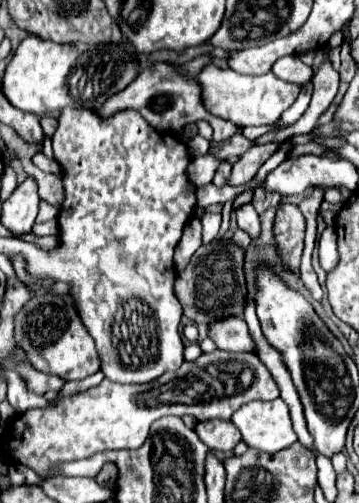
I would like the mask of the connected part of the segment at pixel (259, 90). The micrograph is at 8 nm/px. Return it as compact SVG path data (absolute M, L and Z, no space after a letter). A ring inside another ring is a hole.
M207 65L197 75L197 83L201 85L201 99L205 109L211 115L233 121L235 125L241 125L241 127L273 125L281 117L281 113L293 105L293 101L301 91L299 85L281 81L273 73L253 77L253 75L239 75L231 69L221 69L215 65Z

